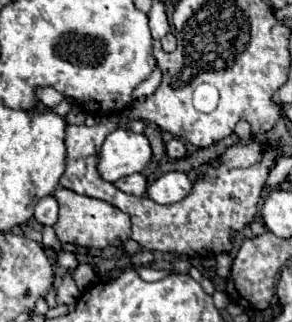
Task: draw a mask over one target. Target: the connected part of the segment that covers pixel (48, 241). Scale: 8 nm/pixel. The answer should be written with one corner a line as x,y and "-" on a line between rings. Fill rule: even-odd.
43,226
42,228
42,243
45,248
52,248
55,251
60,250
61,243
58,241
53,228
50,226

